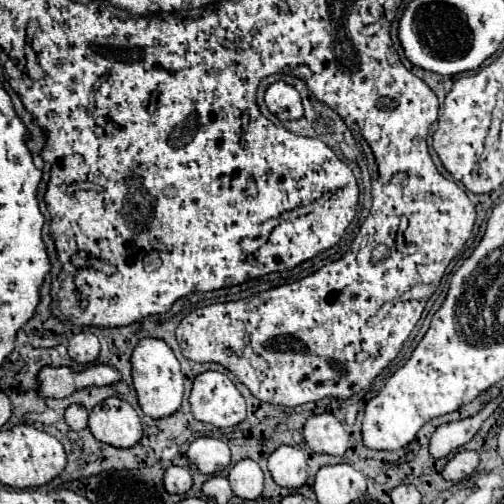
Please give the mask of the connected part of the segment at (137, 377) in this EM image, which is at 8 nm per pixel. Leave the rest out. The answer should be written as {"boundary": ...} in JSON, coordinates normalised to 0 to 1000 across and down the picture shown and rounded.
{"boundary":[[[282,673],[262,700],[262,728],[266,728],[266,768],[274,780],[274,800],[286,823],[321,831],[349,819],[361,804],[365,784],[365,752],[357,736],[357,720],[345,708],[341,692],[317,673]]]}

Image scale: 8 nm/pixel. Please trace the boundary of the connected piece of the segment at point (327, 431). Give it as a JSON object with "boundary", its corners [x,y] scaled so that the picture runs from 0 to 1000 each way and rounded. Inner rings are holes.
{"boundary":[[[655,819],[619,823],[603,843],[603,871],[623,899],[683,903],[690,891],[690,863],[679,839]]]}

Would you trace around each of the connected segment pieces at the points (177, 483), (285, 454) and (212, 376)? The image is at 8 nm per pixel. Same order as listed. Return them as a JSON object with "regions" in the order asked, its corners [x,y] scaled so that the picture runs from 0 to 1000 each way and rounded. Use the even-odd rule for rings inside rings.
{"regions":[[[[333,927],[325,938],[325,966],[333,978],[365,982],[381,966],[381,942],[365,927]]],[[[560,883],[536,903],[532,931],[544,954],[567,970],[591,970],[611,950],[607,907],[599,903],[595,891],[575,887],[575,883]]],[[[409,736],[385,752],[377,780],[381,823],[425,847],[460,847],[488,831],[488,796],[437,736]]]]}

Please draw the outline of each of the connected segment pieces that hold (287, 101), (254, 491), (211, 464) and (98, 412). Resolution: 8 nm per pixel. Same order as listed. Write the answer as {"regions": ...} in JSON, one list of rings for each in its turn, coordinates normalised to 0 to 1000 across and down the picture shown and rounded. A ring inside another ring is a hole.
{"regions":[[[[552,161],[528,177],[528,208],[556,240],[595,236],[603,224],[595,185],[563,161]]],[[[480,911],[472,915],[456,942],[452,942],[456,966],[464,982],[480,990],[512,990],[520,982],[520,962],[524,962],[524,942],[520,931],[508,915],[500,911]]],[[[397,867],[373,891],[377,923],[389,927],[397,938],[425,942],[452,927],[456,919],[456,891],[444,875],[429,867]]],[[[218,788],[190,804],[175,839],[183,863],[222,887],[262,887],[282,871],[282,835],[258,800]]]]}

